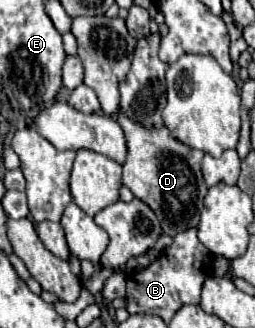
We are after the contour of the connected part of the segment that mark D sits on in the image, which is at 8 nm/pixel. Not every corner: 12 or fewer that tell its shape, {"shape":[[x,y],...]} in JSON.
{"shape":[[122,112],[122,184],[176,236],[200,224],[204,152]]}

